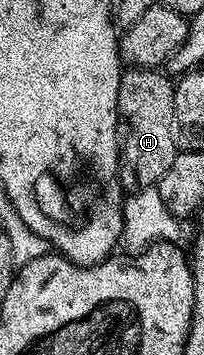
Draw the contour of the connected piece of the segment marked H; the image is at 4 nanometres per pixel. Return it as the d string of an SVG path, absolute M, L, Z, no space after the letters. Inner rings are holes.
M130 67L123 72L120 79L118 96L120 152L126 157L124 179L142 179L140 183L136 181L136 191L157 186L164 171L172 167L180 152L180 141L176 136L174 120L175 82L165 72L163 73L158 69Z

